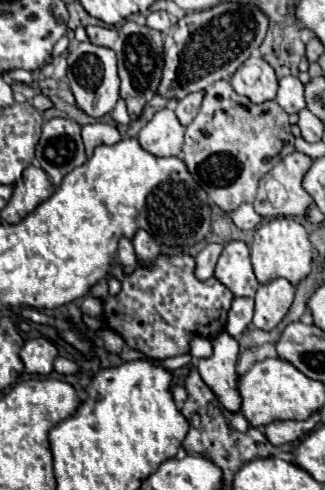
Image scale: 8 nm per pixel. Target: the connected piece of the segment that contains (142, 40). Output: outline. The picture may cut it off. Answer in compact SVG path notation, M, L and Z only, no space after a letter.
M128 20L120 26L88 26L88 38L92 44L112 48L118 58L118 76L120 76L120 96L126 100L128 112L132 118L144 112L144 106L150 98L156 96L156 88L160 84L160 72L164 66L162 58L162 34L148 28L138 26L136 22Z

